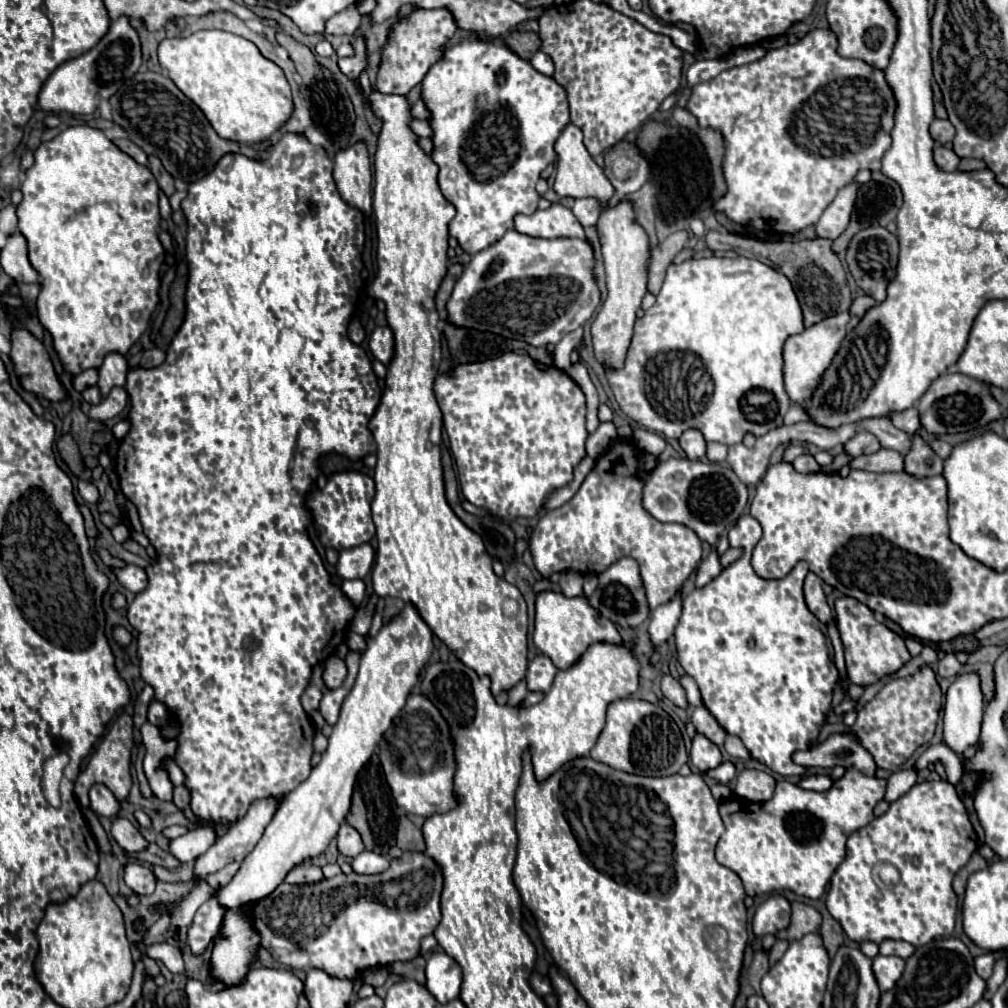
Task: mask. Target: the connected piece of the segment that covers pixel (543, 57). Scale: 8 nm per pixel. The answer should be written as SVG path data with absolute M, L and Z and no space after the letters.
M536 51L536 55L530 59L530 63L532 63L532 67L534 67L536 71L540 71L542 75L552 75L552 73L554 73L554 63L552 63L552 59L550 59L546 53L542 53L542 51Z

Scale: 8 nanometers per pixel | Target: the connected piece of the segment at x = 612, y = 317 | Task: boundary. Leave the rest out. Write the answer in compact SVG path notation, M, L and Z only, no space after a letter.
M622 201L618 207L610 211L604 211L598 219L598 229L602 235L608 297L602 303L600 313L596 315L590 333L598 363L604 369L616 369L616 367L624 367L624 359L630 347L632 329L636 321L636 311L640 309L642 297L646 295L646 265L648 265L650 245L644 229L634 221L632 205L626 201Z

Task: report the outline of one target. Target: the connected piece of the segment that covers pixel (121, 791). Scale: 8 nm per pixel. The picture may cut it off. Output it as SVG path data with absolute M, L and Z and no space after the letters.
M120 715L114 725L110 727L110 731L104 735L102 743L98 745L98 749L94 751L94 755L90 757L86 769L78 775L76 779L76 787L74 787L74 795L80 801L80 805L89 806L88 791L94 783L102 783L106 785L114 797L118 801L124 801L130 793L132 787L132 777L130 777L130 763L132 763L132 717L130 715Z

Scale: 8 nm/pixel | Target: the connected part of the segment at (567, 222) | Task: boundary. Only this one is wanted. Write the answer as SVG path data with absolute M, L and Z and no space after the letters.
M558 203L550 205L548 209L536 209L532 215L516 215L514 229L518 233L544 239L556 239L556 237L586 239L582 225L572 215L572 211Z

